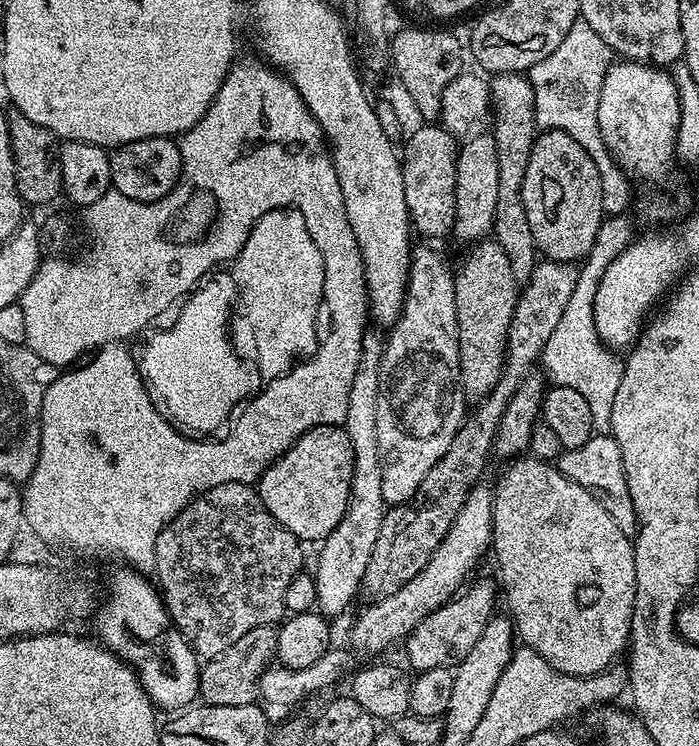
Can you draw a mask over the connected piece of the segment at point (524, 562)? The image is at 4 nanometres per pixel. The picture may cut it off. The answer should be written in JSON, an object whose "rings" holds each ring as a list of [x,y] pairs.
{"rings":[[[528,454],[523,458],[516,458],[512,464],[500,476],[500,485],[495,485],[492,497],[492,547],[496,552],[496,564],[500,567],[499,583],[502,585],[502,596],[508,599],[507,611],[514,625],[514,632],[520,636],[525,645],[533,648],[550,666],[554,666],[560,672],[568,676],[593,676],[599,672],[607,672],[617,663],[620,651],[627,649],[632,635],[632,611],[634,610],[634,594],[636,593],[636,550],[633,541],[622,530],[618,530],[614,518],[610,518],[610,510],[598,502],[598,498],[592,493],[591,488],[578,486],[570,478],[560,473],[555,463],[546,460],[537,460],[535,456]]]}

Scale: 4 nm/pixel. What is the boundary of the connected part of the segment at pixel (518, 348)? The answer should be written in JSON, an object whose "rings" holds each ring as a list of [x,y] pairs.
{"rings":[[[541,259],[525,286],[519,293],[516,308],[512,312],[508,348],[504,351],[504,369],[498,378],[498,386],[490,390],[486,399],[479,401],[476,408],[467,413],[454,442],[446,454],[422,478],[422,486],[404,504],[389,507],[366,566],[363,587],[373,592],[373,597],[389,596],[397,592],[418,570],[426,566],[434,550],[446,538],[460,507],[466,502],[469,492],[477,487],[480,475],[488,464],[488,452],[493,451],[496,431],[502,414],[518,386],[533,371],[532,363],[541,359],[544,348],[550,340],[561,315],[565,313],[566,302],[574,292],[578,268],[576,264],[560,264],[556,260]]]}

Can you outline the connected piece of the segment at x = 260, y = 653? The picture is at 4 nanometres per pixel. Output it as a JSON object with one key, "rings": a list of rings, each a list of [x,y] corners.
{"rings":[[[271,624],[258,626],[250,634],[242,634],[230,650],[222,650],[220,656],[204,660],[200,669],[199,699],[214,706],[246,706],[258,696],[260,676],[273,663],[276,655],[277,629]]]}

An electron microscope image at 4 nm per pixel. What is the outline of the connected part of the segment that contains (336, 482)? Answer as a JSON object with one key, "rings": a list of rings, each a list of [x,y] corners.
{"rings":[[[338,424],[314,426],[299,436],[260,475],[260,501],[266,511],[301,542],[320,542],[331,534],[346,513],[352,472],[354,448],[347,430]]]}

